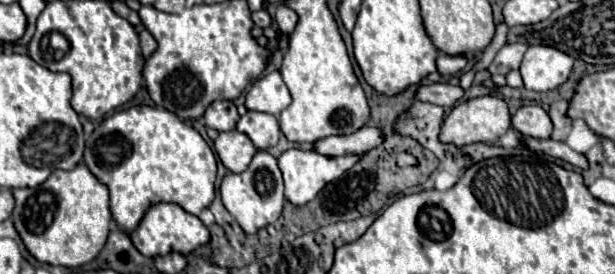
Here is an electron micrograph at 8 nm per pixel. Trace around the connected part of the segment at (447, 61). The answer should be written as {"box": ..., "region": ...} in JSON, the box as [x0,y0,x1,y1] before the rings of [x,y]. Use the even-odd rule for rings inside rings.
{"box":[437,54,467,78],"region":[[[439,54],[437,56],[437,72],[443,78],[457,74],[459,70],[463,70],[465,64],[467,64],[465,56],[447,56],[447,54]]]}

